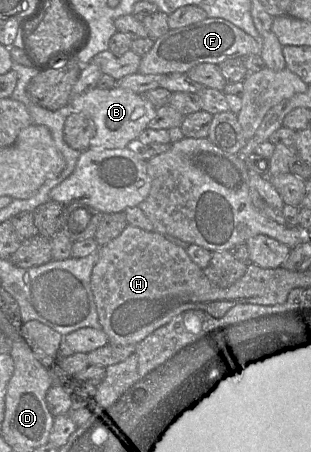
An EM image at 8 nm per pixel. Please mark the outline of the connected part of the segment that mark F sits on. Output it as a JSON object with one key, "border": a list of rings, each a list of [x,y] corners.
{"border":[[[206,18],[200,22],[178,29],[169,29],[167,33],[154,40],[152,48],[141,57],[138,73],[186,74],[191,68],[210,63],[219,65],[226,59],[245,58],[260,55],[261,44],[242,29],[221,18]]]}

